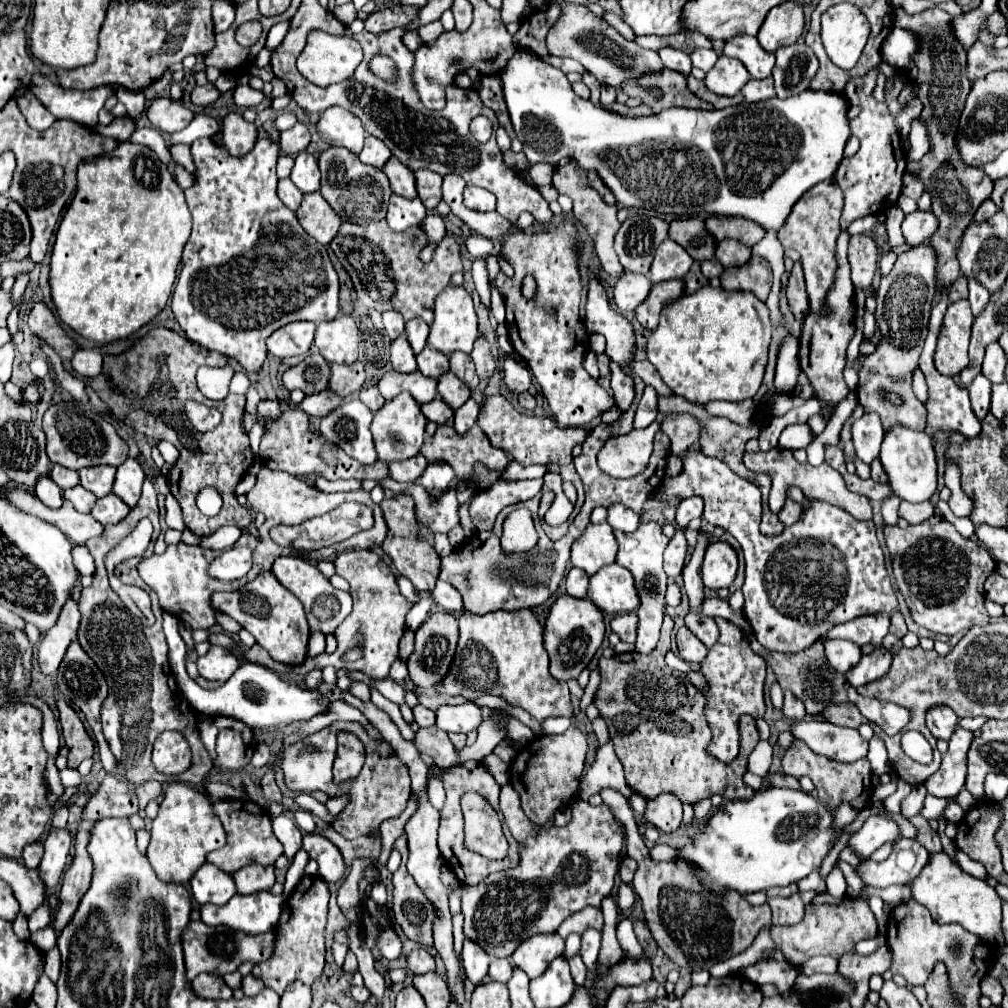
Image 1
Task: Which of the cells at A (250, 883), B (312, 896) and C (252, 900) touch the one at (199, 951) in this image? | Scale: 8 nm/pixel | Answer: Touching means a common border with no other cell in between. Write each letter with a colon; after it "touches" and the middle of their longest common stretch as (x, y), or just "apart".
A: apart
B: touches (273, 947)
C: touches (235, 929)

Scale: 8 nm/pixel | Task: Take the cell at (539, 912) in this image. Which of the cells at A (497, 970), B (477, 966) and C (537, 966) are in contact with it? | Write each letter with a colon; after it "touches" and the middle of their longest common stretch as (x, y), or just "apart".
A: touches (500, 957)
B: touches (480, 946)
C: touches (530, 937)

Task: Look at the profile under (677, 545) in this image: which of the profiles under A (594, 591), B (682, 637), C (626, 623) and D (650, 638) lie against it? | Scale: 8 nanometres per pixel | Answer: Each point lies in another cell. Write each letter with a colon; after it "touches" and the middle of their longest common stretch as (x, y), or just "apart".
A: apart
B: apart
C: apart
D: touches (662, 562)

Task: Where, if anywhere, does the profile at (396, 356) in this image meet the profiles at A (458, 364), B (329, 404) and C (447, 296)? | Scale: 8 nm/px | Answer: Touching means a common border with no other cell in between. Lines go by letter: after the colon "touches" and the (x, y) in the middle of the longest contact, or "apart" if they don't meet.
A: apart
B: apart
C: apart

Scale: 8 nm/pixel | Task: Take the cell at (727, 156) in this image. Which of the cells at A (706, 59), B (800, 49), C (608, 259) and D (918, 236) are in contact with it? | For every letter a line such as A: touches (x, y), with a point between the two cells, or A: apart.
A: apart
B: touches (792, 95)
C: touches (579, 164)
D: apart

